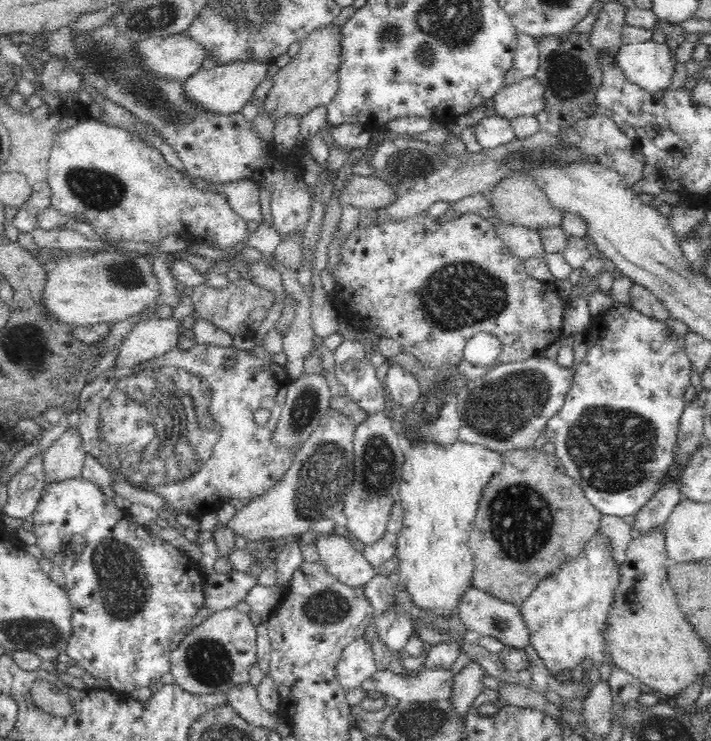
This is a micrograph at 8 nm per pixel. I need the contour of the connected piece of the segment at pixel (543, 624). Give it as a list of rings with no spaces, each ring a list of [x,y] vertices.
[[[598,530],[576,559],[569,559],[539,582],[520,607],[530,631],[531,646],[547,668],[559,677],[563,677],[564,670],[572,670],[577,675],[586,658],[598,666],[610,662],[604,649],[603,633],[621,576],[621,566],[614,559],[610,540]]]

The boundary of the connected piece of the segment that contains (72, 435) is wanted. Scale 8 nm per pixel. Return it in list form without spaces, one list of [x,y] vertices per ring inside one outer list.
[[[78,427],[66,429],[43,455],[43,496],[52,483],[80,477],[86,453]]]

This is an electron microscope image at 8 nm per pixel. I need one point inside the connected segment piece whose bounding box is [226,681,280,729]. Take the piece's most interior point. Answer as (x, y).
(244, 699)

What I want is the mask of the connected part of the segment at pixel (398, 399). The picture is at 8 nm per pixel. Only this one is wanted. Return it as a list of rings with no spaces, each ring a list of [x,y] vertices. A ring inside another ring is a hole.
[[[390,364],[384,385],[388,388],[390,398],[400,405],[405,413],[412,410],[423,396],[418,379],[398,364]]]

